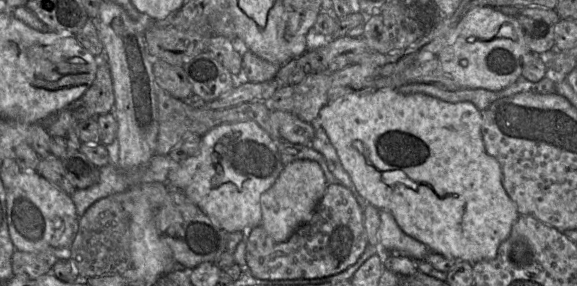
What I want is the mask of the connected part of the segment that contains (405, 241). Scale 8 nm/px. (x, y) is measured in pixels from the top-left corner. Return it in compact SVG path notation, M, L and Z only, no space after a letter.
M380 210L379 213L381 224L378 230L378 245L381 250L391 252L391 256L408 255L424 261L430 251L427 246L405 234L389 211Z

